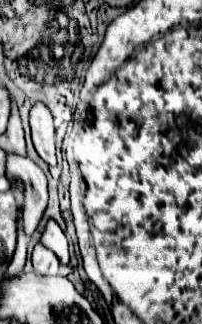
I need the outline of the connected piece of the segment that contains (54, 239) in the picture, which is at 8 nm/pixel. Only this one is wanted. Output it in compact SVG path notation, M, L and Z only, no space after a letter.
M48 219L46 227L44 227L44 233L42 233L42 243L48 249L52 249L62 263L68 263L68 259L70 259L70 255L68 255L68 241L66 241L64 231L60 229L60 225L54 219Z

